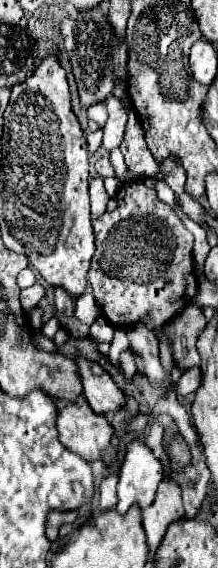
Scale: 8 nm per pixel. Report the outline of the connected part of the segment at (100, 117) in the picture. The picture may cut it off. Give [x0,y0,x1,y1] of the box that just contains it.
[86,101,106,127]

